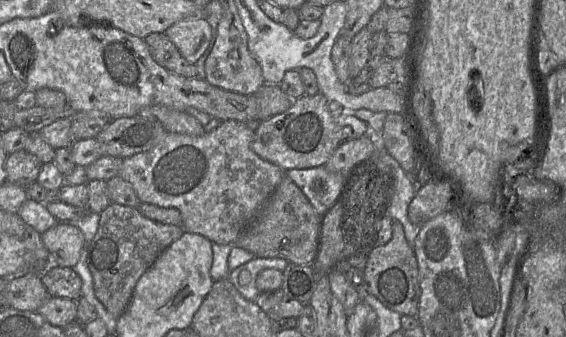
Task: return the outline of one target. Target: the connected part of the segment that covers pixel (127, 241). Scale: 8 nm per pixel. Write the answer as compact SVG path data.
M111 203L100 213L98 230L87 249L87 266L98 301L117 320L127 310L140 277L184 229L144 217L137 208Z

